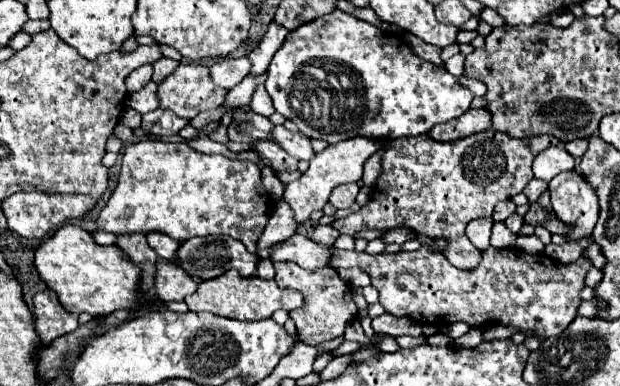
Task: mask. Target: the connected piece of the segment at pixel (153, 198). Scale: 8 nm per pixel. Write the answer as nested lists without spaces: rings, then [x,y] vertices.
[[[141,140],[125,148],[117,188],[101,210],[97,226],[113,234],[157,230],[179,242],[191,236],[227,234],[257,254],[257,240],[269,220],[269,208],[271,200],[255,162],[201,154],[185,142]]]

